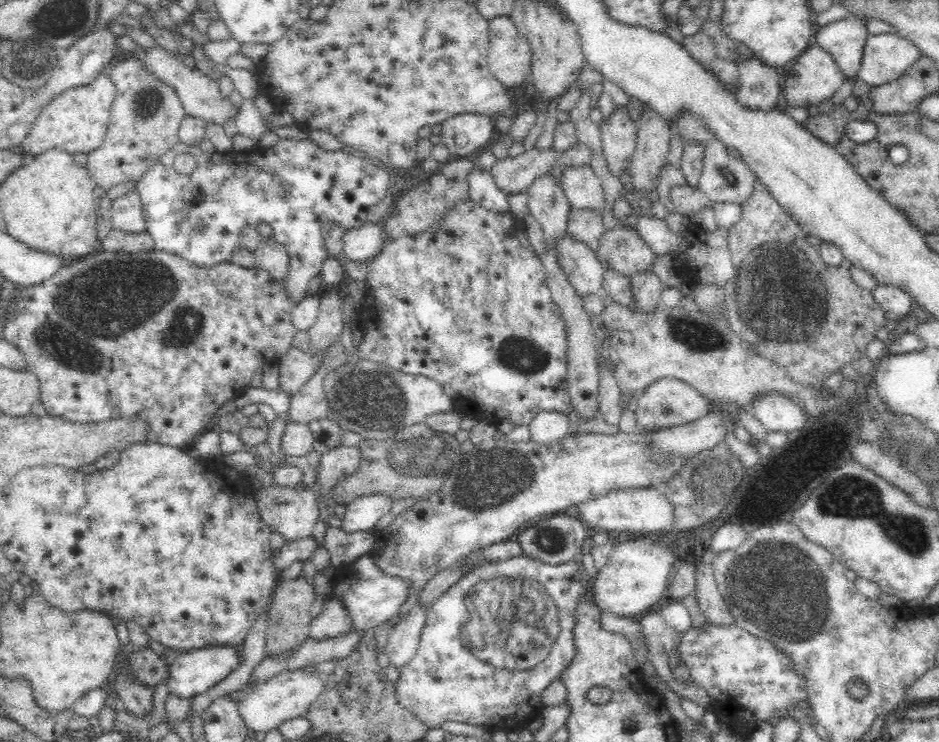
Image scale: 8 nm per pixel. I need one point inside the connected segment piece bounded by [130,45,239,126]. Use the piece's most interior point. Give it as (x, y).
(200, 97)

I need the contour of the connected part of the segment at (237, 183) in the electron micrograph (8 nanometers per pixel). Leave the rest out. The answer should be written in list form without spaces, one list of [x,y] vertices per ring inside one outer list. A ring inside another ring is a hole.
[[[280,138],[274,146],[270,148],[253,148],[249,151],[226,151],[225,153],[204,153],[199,146],[189,146],[183,144],[181,141],[178,145],[175,145],[166,155],[163,155],[154,166],[150,168],[143,176],[142,179],[136,183],[135,192],[140,194],[141,203],[143,204],[143,211],[145,216],[145,230],[151,236],[154,241],[154,249],[156,251],[173,253],[178,257],[184,259],[184,261],[190,262],[198,266],[205,266],[206,268],[212,266],[218,266],[218,264],[226,263],[231,260],[233,251],[238,247],[239,233],[246,228],[246,226],[253,226],[256,229],[258,224],[270,224],[273,230],[272,238],[275,242],[284,246],[287,254],[290,256],[290,270],[288,270],[288,278],[284,282],[280,282],[280,285],[286,289],[288,297],[293,300],[294,303],[301,301],[304,297],[308,296],[307,286],[308,282],[319,276],[319,270],[324,258],[328,257],[326,253],[326,247],[324,247],[323,236],[321,230],[324,223],[333,222],[338,226],[341,226],[345,231],[352,230],[352,228],[358,228],[363,224],[368,223],[368,210],[376,204],[381,204],[384,197],[389,194],[390,176],[385,172],[384,167],[378,163],[372,163],[363,158],[356,158],[350,153],[337,151],[331,152],[321,149],[312,141],[300,140],[294,141],[288,138]],[[190,154],[196,158],[197,166],[192,174],[184,175],[178,174],[173,168],[173,162],[177,155]]]

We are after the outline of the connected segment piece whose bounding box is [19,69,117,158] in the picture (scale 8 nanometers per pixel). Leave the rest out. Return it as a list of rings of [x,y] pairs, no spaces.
[[[104,69],[92,82],[66,90],[46,106],[19,148],[28,158],[56,148],[72,155],[97,150],[104,143],[116,93],[116,85],[108,69]]]

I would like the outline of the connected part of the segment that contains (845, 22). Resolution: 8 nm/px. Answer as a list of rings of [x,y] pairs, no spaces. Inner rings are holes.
[[[846,15],[815,31],[816,44],[834,57],[844,78],[855,76],[861,65],[862,47],[869,35],[865,22],[864,18]]]

